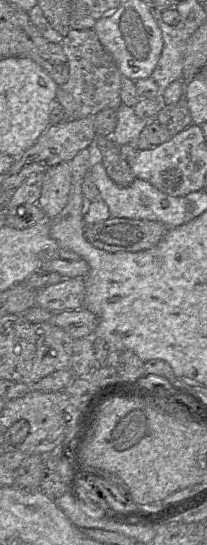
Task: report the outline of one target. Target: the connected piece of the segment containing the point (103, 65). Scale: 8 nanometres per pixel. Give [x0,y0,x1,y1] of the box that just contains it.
[56,29,123,121]

